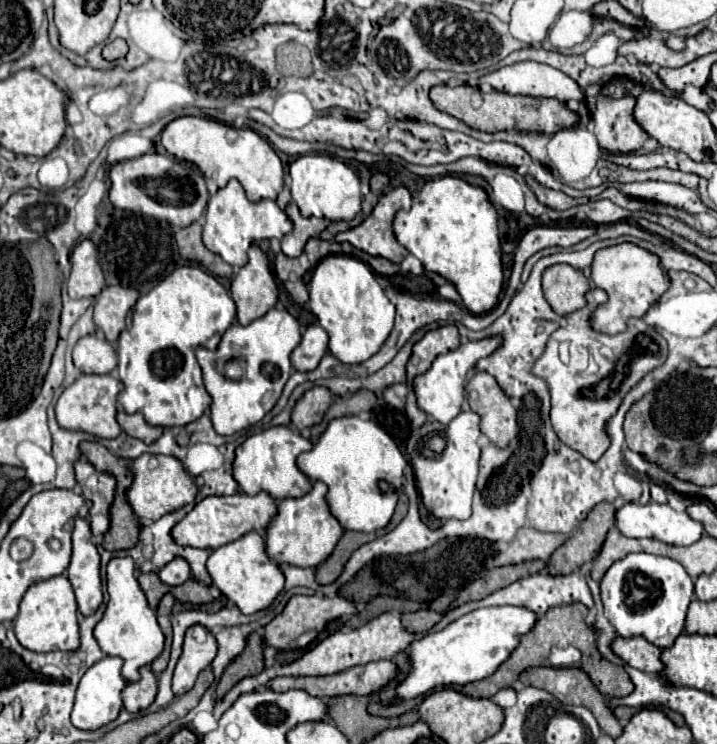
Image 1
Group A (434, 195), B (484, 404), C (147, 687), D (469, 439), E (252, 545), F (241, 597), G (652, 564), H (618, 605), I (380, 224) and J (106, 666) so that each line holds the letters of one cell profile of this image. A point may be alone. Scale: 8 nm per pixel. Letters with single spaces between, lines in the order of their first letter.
A
B
C
D
E F
G H
I
J

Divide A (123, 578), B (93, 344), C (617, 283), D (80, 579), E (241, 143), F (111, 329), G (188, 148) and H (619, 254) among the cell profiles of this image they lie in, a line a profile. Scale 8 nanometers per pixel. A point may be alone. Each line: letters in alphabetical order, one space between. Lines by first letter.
A
B
C H
D
E G
F

